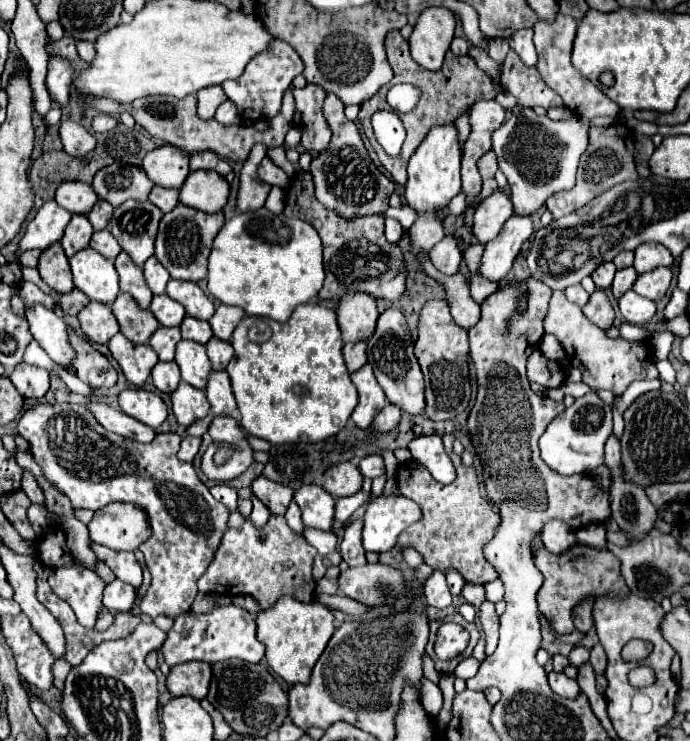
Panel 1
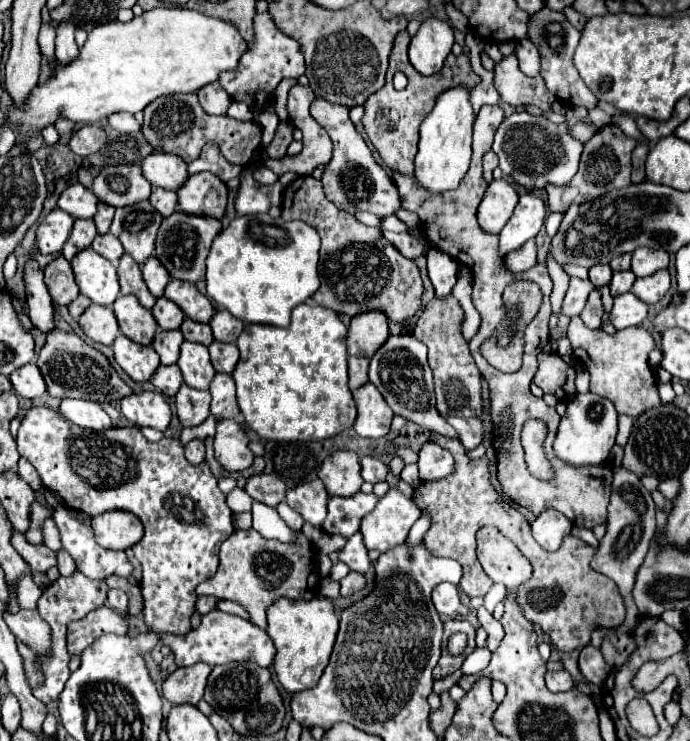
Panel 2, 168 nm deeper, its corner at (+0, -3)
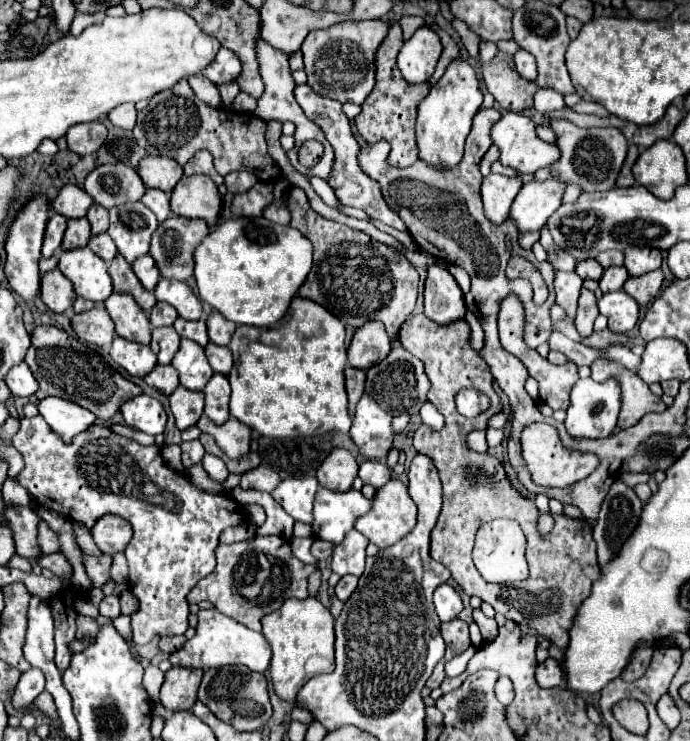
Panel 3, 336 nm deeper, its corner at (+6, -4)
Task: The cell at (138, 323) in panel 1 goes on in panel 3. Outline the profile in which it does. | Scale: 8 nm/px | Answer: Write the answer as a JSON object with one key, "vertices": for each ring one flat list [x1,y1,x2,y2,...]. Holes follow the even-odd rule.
{"vertices":[[113,293,105,299,105,309,109,311,115,331,119,337,135,341,135,343,149,343,151,341,151,323,149,315,135,303,135,299,127,293]]}

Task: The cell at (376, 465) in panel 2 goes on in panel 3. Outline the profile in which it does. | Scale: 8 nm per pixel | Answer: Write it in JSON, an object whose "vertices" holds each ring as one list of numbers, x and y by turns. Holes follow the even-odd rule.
{"vertices":[[363,461,359,467,359,477,363,479,363,483,379,489,391,479,391,469,379,461]]}

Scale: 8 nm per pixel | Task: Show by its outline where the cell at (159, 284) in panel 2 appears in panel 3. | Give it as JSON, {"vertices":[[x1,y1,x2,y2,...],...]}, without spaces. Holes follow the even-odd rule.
{"vertices":[[143,255,143,257,135,259,133,271,135,271,135,275,139,277,141,285,143,285,147,291,153,291,153,287,155,287,157,281,159,281,159,269,157,269,153,257,151,257,151,255]]}

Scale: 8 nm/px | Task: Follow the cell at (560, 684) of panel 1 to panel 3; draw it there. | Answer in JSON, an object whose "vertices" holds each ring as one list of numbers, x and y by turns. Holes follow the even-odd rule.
{"vertices":[[553,657,545,659,543,663,537,665,537,683,541,687,559,687,563,683,563,669,561,663]]}

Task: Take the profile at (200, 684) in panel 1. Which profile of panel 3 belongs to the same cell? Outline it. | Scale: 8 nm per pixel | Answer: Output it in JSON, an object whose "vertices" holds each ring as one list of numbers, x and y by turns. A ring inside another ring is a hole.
{"vertices":[[171,667,165,673,165,683,161,687,161,703,169,711,191,711,197,701,197,687,201,683,203,671,187,667]]}

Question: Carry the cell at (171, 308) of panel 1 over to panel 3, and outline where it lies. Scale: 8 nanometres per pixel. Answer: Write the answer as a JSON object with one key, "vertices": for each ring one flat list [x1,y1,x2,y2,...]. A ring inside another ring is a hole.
{"vertices":[[157,303,153,309,151,309,151,325,153,327,167,327,167,325,173,325,175,319,179,317,175,307,167,305,167,303]]}

